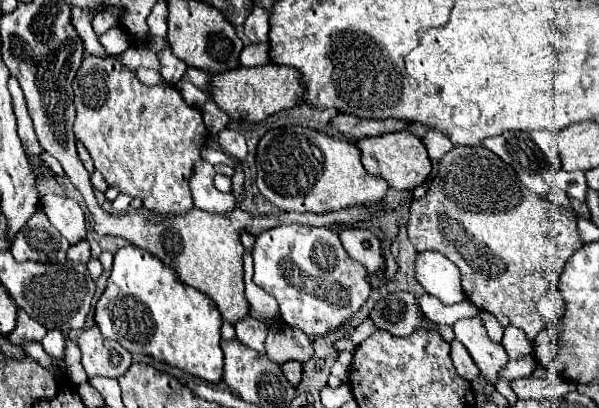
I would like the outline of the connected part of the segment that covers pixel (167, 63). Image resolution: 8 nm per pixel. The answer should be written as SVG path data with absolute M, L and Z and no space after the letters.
M168 44L158 52L158 60L160 60L160 74L162 74L162 78L168 84L172 84L172 86L182 78L182 74L188 68L184 62L180 62L180 58L176 58L172 54L172 50L170 50Z

